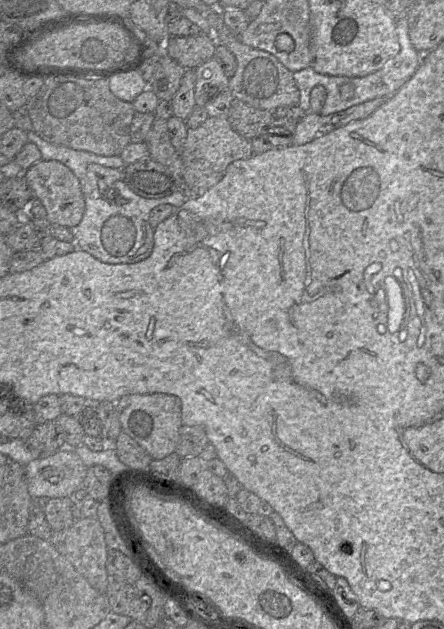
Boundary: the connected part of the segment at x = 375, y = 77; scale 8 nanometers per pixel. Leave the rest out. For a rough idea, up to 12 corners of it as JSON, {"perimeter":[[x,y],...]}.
{"perimeter":[[406,18],[396,20],[399,52],[363,77],[294,72],[298,106],[325,87],[324,116],[395,94],[414,75],[422,54]]}

